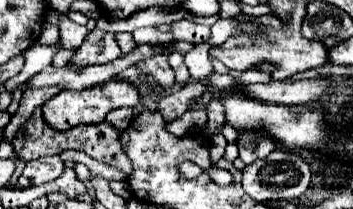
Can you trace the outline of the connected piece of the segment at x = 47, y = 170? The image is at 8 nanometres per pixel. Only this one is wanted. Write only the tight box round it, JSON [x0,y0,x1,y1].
[19,156,65,188]

